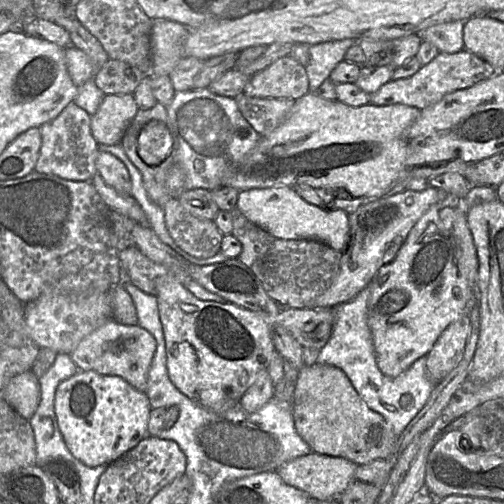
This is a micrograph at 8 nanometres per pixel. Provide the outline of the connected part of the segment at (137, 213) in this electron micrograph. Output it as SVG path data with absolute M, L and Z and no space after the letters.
M96 174L91 182L110 210L115 210L136 223L148 225L142 207L133 196L119 193L108 185L99 174Z

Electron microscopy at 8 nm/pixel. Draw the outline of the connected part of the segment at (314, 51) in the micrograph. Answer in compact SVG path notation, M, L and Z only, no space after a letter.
M347 38L309 45L310 59L305 66L309 79L309 92L313 93L329 78L333 69L345 60L347 50L357 42Z

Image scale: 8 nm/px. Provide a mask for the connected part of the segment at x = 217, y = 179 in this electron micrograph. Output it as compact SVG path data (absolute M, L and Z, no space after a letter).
M209 87L176 91L172 102L166 107L168 114L167 127L171 130L173 139L178 137L178 148L173 163L180 165L185 171L185 190L203 188L211 191L223 186L223 176L228 169L239 164L261 138L243 117L234 98L217 95Z

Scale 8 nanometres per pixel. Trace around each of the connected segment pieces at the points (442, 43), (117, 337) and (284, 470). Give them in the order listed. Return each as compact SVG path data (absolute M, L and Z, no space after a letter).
M457 20L430 26L417 35L433 44L439 52L456 53L464 49L463 28L465 21Z
M110 320L86 336L69 356L79 371L119 376L135 389L146 393L155 351L156 340L147 330L139 325L123 325Z
M311 452L276 471L282 480L305 492L313 500L326 500L344 491L356 480L357 464L341 457Z

